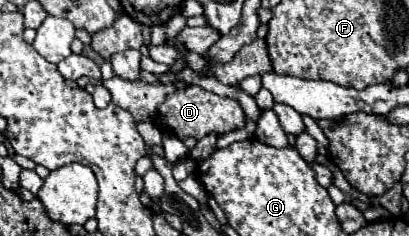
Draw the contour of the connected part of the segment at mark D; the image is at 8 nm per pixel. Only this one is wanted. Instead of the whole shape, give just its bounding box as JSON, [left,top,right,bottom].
[155,86,245,140]

